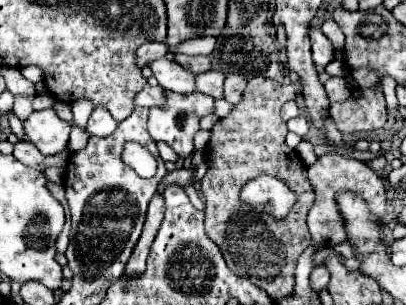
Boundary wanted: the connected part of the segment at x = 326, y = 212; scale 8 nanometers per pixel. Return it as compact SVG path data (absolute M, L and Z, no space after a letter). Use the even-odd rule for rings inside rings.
M325 153L323 157L315 161L315 165L309 167L309 181L313 181L315 203L307 215L307 225L309 225L309 233L313 237L315 247L333 247L345 241L345 225L341 221L341 215L337 213L337 203L335 203L335 195L341 191L351 191L351 193L365 197L369 209L377 217L385 215L387 199L385 199L383 179L373 169L369 169L363 161L357 161L345 155L337 155L337 153Z

